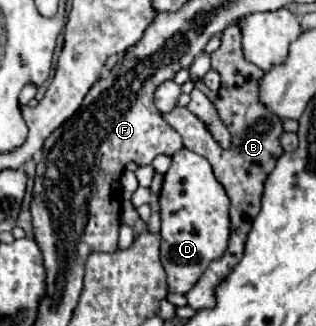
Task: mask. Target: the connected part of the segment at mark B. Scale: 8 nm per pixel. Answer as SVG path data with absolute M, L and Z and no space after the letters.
M232 24L230 28L224 30L222 34L222 46L212 52L212 68L218 70L220 78L222 78L222 86L218 90L218 100L214 100L214 106L218 110L218 114L222 116L224 124L228 126L230 134L232 134L232 146L228 150L220 148L214 138L210 136L210 132L206 130L206 126L188 110L188 108L176 108L174 112L170 112L166 116L168 124L182 136L184 146L200 156L204 156L212 168L216 178L220 180L220 184L224 186L228 198L230 198L230 222L232 222L232 232L230 232L230 244L226 254L220 260L214 260L208 270L202 274L202 278L196 282L196 286L186 294L188 298L188 306L192 306L194 310L206 310L206 308L214 308L216 304L216 286L234 270L234 266L242 260L244 256L244 244L246 238L252 230L252 222L260 212L260 200L262 200L262 192L264 192L264 182L268 178L268 174L274 170L278 158L282 156L282 144L280 144L280 136L284 132L282 128L282 120L270 112L258 96L258 82L264 76L264 72L250 64L244 58L242 52L242 30L238 24Z

